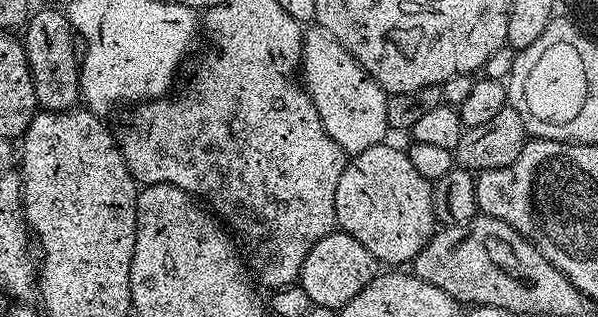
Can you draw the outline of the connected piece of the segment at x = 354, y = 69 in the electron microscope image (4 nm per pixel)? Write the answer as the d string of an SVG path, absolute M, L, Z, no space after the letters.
M311 26L303 38L301 80L321 114L327 133L348 154L364 152L388 139L387 97L382 86L324 28Z

